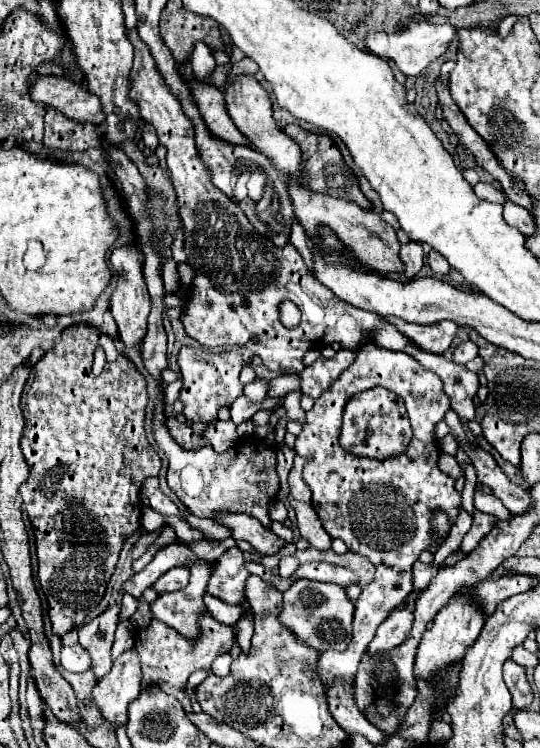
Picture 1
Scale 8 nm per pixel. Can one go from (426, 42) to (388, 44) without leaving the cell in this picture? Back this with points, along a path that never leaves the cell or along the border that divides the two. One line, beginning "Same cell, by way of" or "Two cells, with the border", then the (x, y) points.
Same cell, by way of (407, 41)

